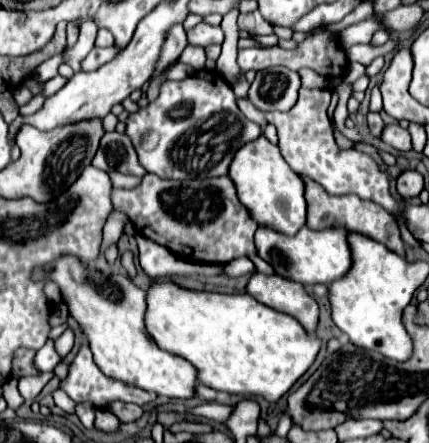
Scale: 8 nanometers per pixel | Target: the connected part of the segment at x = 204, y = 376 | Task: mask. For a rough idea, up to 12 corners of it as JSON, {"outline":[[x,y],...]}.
{"outline":[[149,286],[145,326],[201,384],[279,400],[321,348],[243,294]]}

